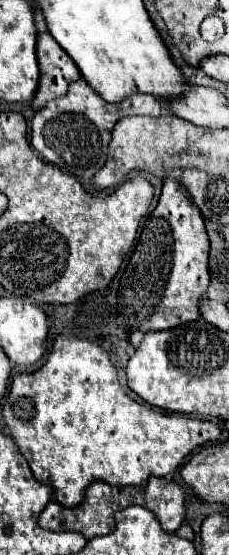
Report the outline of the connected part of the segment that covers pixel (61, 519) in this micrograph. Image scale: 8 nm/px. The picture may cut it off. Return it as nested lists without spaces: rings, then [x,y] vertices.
[[[96,481],[88,487],[84,501],[72,509],[66,509],[60,503],[50,501],[46,505],[46,509],[40,513],[38,523],[42,529],[50,529],[50,531],[76,531],[86,539],[92,539],[98,535],[108,535],[114,529],[114,513],[122,509],[120,507],[120,491],[122,491],[120,487],[112,487],[108,483]]]

